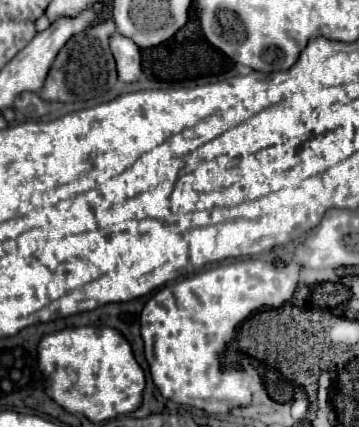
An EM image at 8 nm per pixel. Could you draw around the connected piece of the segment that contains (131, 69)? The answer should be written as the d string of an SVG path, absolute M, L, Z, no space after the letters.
M121 33L111 35L109 39L111 53L117 61L117 73L121 81L137 81L141 75L141 53L139 47Z

